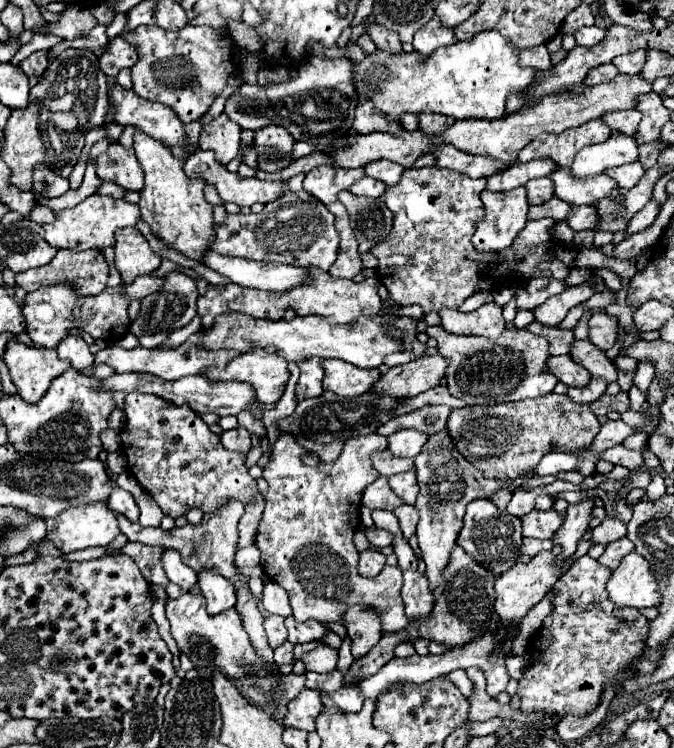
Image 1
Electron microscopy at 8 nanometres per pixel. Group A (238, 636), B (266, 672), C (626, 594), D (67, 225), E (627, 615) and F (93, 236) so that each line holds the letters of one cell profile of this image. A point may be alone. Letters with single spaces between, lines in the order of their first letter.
A B
C
D F
E

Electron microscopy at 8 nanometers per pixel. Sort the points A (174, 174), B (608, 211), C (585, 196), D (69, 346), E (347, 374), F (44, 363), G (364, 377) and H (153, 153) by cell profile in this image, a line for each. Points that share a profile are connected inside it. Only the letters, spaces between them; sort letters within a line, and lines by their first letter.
A H
B
C
D
E G
F

